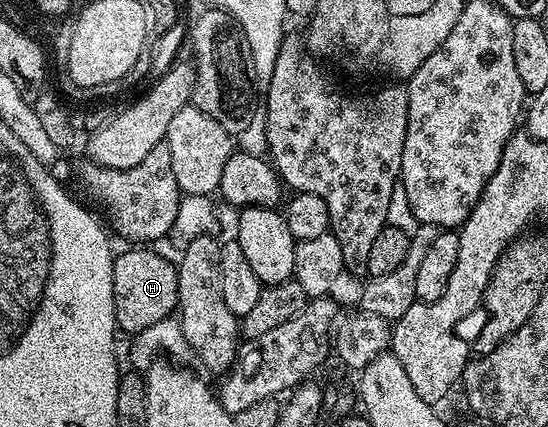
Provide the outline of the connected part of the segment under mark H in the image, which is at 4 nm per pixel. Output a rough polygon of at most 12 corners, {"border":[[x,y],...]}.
{"border":[[116,253],[115,325],[128,336],[176,313],[176,263]]}

